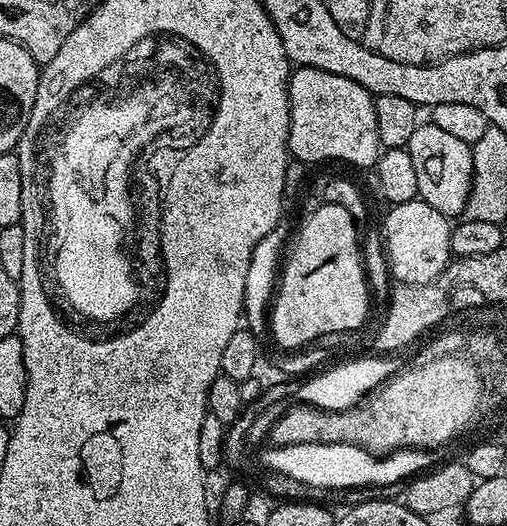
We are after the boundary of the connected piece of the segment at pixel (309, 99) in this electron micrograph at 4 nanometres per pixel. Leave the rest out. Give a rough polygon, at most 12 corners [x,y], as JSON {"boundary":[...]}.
{"boundary":[[335,72],[289,76],[296,161],[376,167],[374,95]]}

